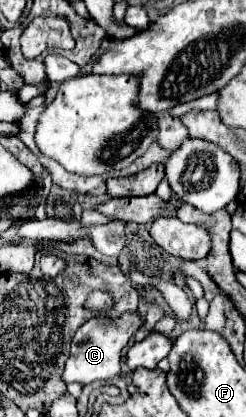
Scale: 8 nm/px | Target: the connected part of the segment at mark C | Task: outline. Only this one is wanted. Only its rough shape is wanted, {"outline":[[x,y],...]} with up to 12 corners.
{"outline":[[139,312],[89,318],[71,340],[63,380],[89,384],[121,372]]}

